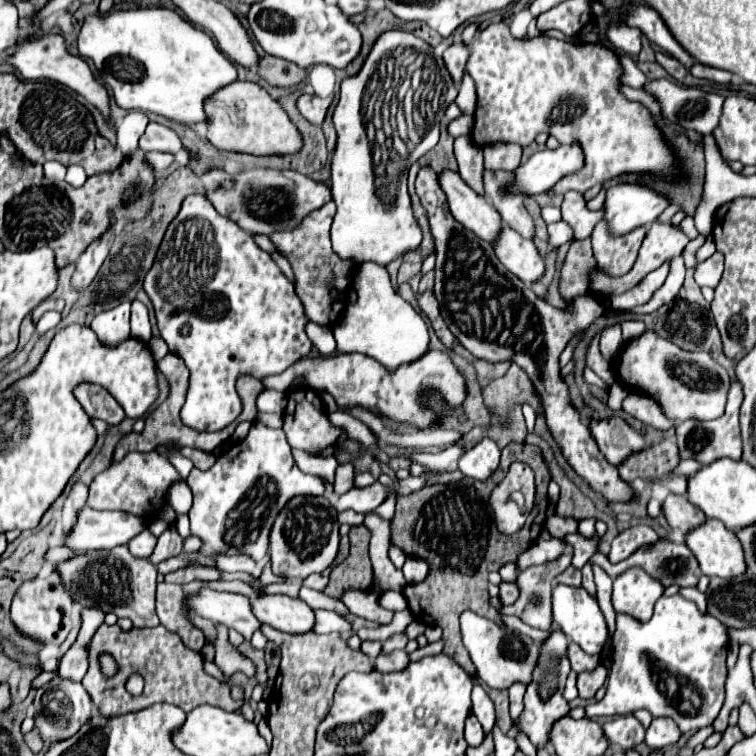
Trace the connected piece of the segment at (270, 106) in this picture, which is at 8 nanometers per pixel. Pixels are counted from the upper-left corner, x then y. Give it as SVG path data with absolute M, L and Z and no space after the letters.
M235 80L219 88L205 100L205 116L207 116L205 120L207 140L219 150L245 152L255 156L269 154L285 156L301 148L301 134L289 120L287 112L255 82Z

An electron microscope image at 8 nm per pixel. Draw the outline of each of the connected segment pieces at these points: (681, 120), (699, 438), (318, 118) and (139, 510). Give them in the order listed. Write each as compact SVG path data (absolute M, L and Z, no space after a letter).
M661 78L661 80L647 80L643 90L649 92L651 96L655 96L657 104L661 106L661 116L667 122L679 124L681 128L697 130L703 136L711 134L717 128L717 124L719 124L719 116L721 116L723 102L725 102L725 98L721 94L713 94L713 92L703 92L699 88L681 86L681 84L675 84L671 80L665 80L665 78Z
M735 380L731 382L731 388L727 392L727 406L723 416L717 420L685 420L675 428L677 436L677 446L679 446L679 456L681 460L685 458L695 458L699 464L711 464L719 458L733 458L741 460L741 436L739 436L739 406L743 400L743 388Z
M301 94L299 100L297 100L297 108L299 112L311 122L311 124L317 124L321 126L323 124L323 118L325 118L325 112L331 104L331 96L327 98L319 98L319 96L309 96L309 94Z
M129 452L121 462L111 464L107 470L95 476L89 486L87 506L95 510L123 510L133 516L153 520L167 498L167 490L179 480L179 472L161 452Z

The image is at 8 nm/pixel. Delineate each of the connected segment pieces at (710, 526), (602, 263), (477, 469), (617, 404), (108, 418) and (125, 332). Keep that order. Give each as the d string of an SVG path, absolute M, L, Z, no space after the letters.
M707 518L701 526L687 532L685 544L697 558L701 572L707 576L735 578L747 568L743 564L739 540L735 540L735 534L723 528L719 520Z
M601 220L591 234L593 252L599 264L599 270L609 276L627 274L637 260L639 244L643 242L645 234L647 234L647 228L639 226L623 236L611 236L607 220Z
M483 438L459 458L459 470L475 480L487 480L499 466L501 450L491 438Z
M615 382L615 384L610 387L607 399L607 405L610 409L614 411L621 409L622 402L628 395L627 390L629 390L630 393L630 389L619 382Z
M81 382L73 388L73 394L89 416L101 418L109 426L117 426L125 418L125 412L119 406L119 402L99 384Z
M123 302L121 306L99 314L91 322L91 330L97 334L103 346L115 348L129 338L129 318L127 318L129 308L131 308L131 302Z

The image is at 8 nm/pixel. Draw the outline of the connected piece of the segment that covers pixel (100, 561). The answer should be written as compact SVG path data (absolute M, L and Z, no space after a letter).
M127 546L111 550L87 550L77 552L73 558L55 566L63 586L71 594L73 602L89 608L101 608L105 614L113 612L119 618L129 618L133 626L159 626L155 614L155 578L157 568L145 560L129 554Z

